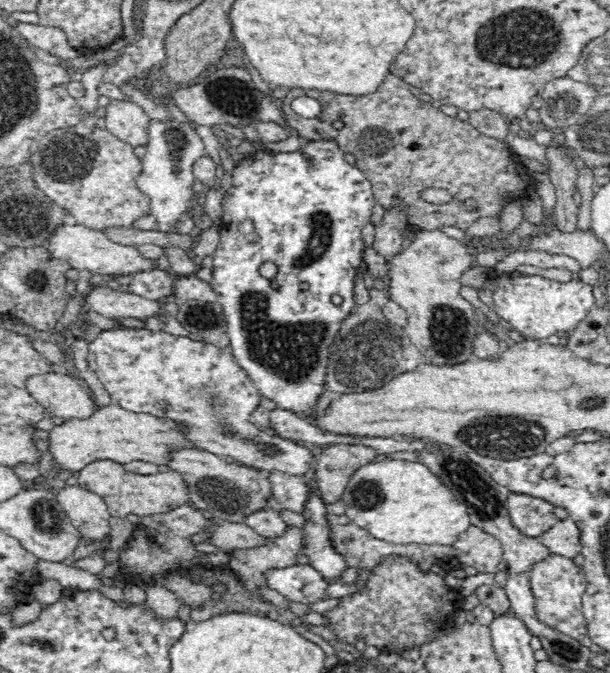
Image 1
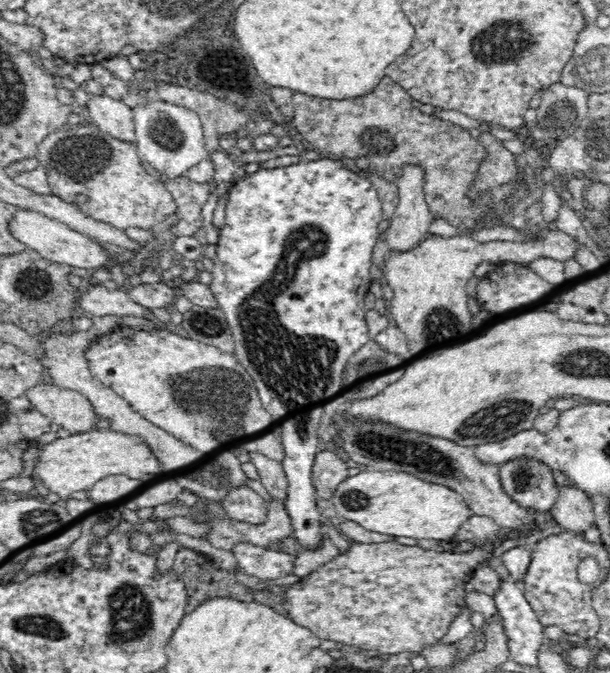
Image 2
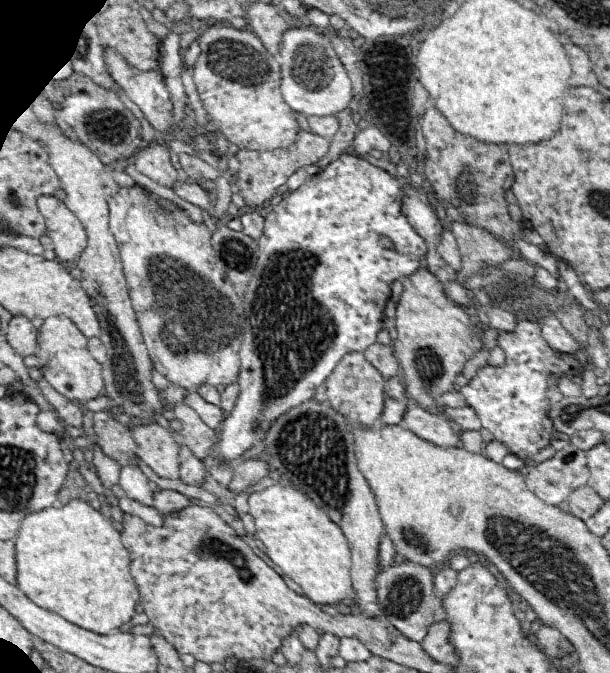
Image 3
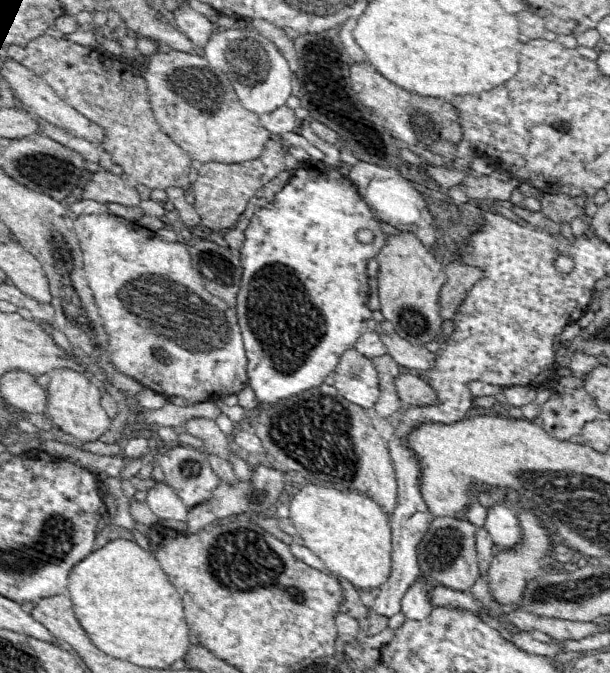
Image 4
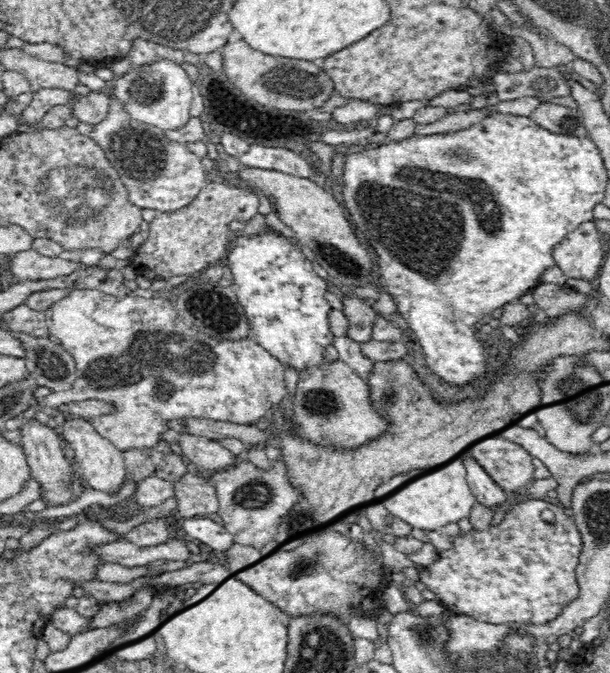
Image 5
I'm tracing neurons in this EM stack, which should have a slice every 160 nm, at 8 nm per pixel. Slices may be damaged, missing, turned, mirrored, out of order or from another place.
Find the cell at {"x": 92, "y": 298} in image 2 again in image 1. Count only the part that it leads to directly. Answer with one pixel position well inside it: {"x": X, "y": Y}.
{"x": 115, "y": 305}

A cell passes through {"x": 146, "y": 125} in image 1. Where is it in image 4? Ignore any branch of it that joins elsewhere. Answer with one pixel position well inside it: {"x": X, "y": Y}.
{"x": 194, "y": 25}

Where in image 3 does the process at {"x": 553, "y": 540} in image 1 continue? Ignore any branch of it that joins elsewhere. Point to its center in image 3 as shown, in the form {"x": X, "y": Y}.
{"x": 433, "y": 644}

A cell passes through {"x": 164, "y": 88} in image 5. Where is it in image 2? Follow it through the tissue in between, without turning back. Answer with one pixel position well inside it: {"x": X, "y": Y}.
{"x": 169, "y": 138}

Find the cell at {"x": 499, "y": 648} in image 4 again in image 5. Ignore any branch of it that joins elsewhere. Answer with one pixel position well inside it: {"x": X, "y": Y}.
{"x": 523, "y": 573}

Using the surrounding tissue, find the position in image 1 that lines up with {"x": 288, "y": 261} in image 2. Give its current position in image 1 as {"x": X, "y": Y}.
{"x": 282, "y": 245}

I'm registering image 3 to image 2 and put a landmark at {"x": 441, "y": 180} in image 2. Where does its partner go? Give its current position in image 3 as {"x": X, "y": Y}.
{"x": 501, "y": 283}

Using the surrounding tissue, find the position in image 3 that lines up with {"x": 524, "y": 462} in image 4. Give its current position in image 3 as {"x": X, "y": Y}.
{"x": 502, "y": 511}

